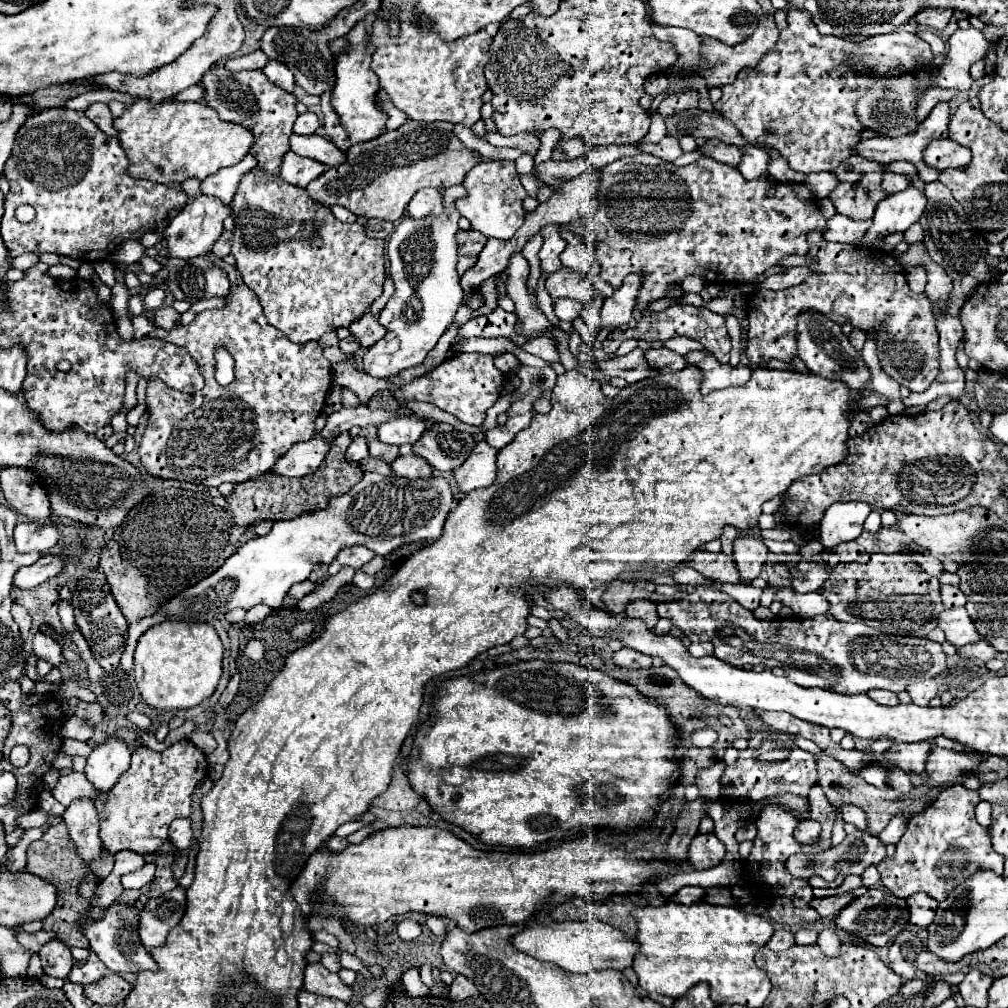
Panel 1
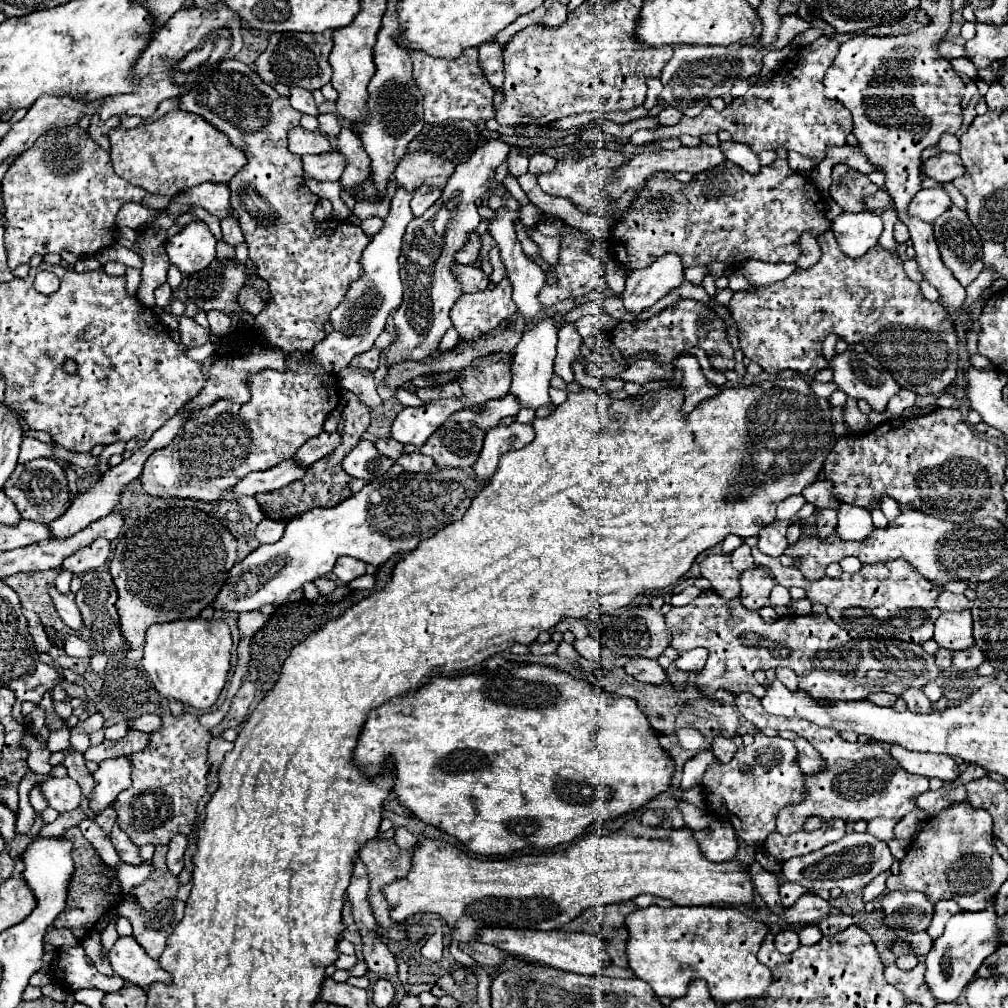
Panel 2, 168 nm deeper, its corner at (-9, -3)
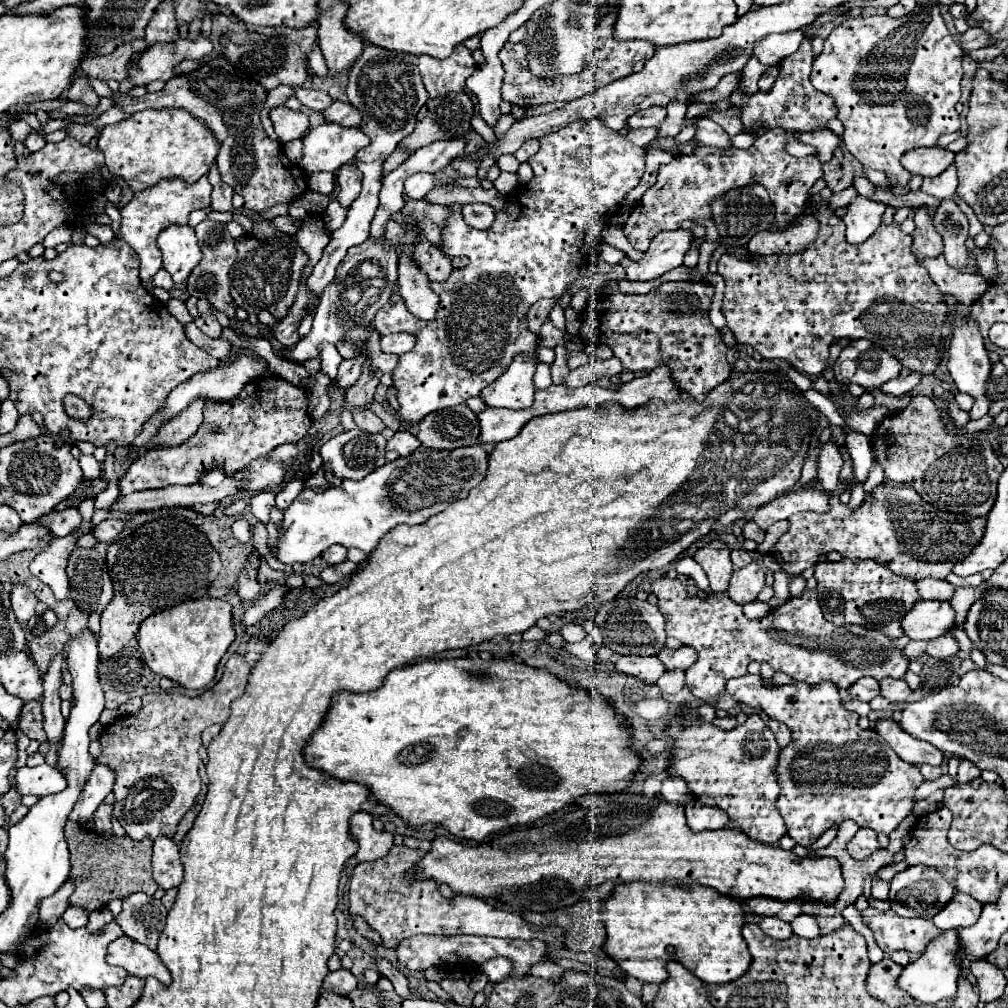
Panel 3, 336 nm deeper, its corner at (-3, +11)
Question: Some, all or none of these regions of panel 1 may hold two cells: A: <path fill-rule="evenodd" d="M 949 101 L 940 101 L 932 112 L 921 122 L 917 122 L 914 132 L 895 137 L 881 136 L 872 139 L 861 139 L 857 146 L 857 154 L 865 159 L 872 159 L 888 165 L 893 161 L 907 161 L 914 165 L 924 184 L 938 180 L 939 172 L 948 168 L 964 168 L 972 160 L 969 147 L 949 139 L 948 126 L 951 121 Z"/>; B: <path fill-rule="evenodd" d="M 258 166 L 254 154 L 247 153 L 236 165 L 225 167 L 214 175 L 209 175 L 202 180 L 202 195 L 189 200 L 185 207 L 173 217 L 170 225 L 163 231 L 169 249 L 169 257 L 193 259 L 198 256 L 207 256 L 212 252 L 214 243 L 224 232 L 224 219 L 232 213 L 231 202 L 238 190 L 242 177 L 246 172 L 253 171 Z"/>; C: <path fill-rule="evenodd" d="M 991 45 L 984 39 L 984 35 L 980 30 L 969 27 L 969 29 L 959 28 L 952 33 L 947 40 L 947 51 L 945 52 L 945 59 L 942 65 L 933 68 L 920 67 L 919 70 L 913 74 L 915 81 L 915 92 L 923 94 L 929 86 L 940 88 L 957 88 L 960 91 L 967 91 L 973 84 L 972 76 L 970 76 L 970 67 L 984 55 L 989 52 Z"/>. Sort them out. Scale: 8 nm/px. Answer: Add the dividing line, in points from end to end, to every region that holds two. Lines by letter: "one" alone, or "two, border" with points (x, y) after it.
A: two, border (948, 136), (935, 138), (922, 151), (922, 159), (929, 166), (933, 166), (938, 172)
B: two, border (203, 194), (216, 196), (224, 203), (230, 204)
C: one

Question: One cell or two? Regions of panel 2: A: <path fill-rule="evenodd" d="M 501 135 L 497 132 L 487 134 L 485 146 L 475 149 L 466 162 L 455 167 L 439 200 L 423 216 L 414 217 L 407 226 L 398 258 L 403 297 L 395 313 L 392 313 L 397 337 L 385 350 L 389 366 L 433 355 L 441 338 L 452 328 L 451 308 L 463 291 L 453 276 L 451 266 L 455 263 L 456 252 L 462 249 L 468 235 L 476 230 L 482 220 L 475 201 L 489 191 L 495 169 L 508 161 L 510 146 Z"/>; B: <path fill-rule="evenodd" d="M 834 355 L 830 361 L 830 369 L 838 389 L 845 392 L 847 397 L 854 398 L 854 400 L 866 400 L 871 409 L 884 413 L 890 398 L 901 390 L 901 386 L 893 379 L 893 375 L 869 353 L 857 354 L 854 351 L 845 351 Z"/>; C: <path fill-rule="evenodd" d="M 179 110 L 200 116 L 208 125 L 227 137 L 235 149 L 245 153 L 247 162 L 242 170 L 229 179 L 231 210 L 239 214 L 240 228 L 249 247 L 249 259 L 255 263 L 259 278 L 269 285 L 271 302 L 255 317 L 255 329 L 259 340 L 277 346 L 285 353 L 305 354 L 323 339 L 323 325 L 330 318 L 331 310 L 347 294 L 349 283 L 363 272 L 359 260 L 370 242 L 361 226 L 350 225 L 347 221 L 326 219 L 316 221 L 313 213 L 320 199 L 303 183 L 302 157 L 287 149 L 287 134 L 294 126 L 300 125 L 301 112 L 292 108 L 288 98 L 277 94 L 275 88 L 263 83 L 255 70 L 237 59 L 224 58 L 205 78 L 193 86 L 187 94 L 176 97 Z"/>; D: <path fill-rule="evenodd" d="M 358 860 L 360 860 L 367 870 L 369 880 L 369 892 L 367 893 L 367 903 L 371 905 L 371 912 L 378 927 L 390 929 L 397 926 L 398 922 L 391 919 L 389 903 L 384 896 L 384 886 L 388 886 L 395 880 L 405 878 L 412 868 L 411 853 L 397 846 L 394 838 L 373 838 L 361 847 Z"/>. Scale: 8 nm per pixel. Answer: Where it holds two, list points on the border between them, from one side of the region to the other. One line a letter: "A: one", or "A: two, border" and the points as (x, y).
A: one
B: one
C: one
D: one

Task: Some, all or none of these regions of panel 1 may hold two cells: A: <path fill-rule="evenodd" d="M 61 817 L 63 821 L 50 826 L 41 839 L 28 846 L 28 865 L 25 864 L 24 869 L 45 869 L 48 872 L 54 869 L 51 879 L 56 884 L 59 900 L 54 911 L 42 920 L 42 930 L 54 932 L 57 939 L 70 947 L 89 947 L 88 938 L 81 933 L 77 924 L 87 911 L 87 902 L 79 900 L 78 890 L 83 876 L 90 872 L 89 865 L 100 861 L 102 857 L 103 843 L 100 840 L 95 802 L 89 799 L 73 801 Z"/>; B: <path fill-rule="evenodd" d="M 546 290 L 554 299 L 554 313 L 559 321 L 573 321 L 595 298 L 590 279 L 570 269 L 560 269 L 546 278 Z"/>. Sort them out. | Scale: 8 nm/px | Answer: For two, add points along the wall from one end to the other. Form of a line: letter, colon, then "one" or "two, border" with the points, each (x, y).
A: two, border (63, 821), (66, 825), (70, 841), (74, 846), (76, 856), (84, 865), (88, 866)
B: two, border (553, 298), (560, 296), (576, 298), (584, 306)

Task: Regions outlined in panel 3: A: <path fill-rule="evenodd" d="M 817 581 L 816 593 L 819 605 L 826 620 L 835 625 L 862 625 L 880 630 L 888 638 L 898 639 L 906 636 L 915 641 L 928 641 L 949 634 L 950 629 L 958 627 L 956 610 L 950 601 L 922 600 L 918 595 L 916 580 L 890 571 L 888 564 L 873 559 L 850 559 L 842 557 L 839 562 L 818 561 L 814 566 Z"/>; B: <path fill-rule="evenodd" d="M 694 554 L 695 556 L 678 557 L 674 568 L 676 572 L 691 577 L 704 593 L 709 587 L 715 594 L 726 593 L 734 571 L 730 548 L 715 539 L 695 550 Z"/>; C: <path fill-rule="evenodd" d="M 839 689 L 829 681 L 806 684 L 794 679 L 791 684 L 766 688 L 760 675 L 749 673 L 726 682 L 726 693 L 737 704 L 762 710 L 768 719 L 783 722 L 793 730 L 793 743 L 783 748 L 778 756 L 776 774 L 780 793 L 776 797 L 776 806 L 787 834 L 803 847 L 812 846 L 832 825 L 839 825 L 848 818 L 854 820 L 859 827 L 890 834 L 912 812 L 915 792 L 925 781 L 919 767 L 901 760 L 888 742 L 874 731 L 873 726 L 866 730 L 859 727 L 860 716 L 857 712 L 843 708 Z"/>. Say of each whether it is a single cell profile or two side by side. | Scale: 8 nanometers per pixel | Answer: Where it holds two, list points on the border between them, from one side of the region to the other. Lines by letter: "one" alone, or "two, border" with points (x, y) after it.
A: two, border (920, 599), (901, 618), (901, 629), (905, 635)
B: two, border (691, 557), (705, 573), (710, 586)
C: one

